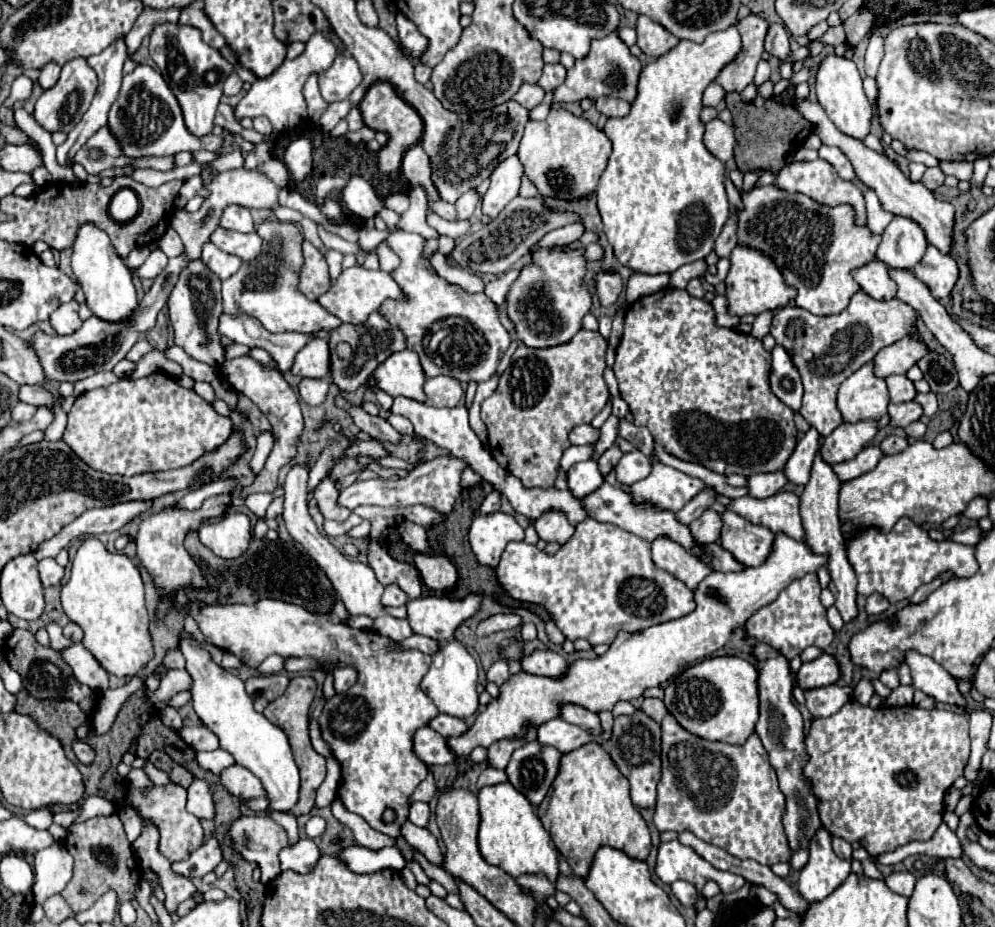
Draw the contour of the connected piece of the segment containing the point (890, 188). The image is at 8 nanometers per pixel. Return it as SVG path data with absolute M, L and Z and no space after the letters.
M795 98L795 110L807 120L813 124L815 128L815 134L821 138L823 144L829 144L829 146L839 146L841 152L851 160L853 168L855 168L855 174L857 178L867 184L871 190L875 190L875 194L879 196L881 200L881 206L883 210L895 214L895 216L903 216L903 218L911 218L913 222L917 222L923 232L925 232L925 238L929 244L937 246L941 252L949 254L949 248L951 248L951 232L953 232L953 206L949 202L941 202L933 196L931 190L927 190L921 182L913 182L909 180L901 170L899 166L889 160L885 154L881 152L875 152L871 148L865 146L865 142L861 142L859 138L853 138L849 134L843 134L833 122L831 118L827 116L825 108L819 104L819 102L811 102L809 98Z

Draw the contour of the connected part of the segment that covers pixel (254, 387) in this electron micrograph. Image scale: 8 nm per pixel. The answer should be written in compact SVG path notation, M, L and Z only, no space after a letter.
M245 368L243 372L221 372L221 378L227 380L235 390L247 394L259 406L259 410L271 422L273 436L275 436L275 446L273 446L263 470L255 476L255 482L245 488L235 488L231 492L231 498L245 498L255 492L273 492L277 488L277 474L279 474L281 466L289 464L297 456L297 442L303 434L303 416L301 416L297 394L291 390L291 386L285 382L285 378L281 374L277 374L275 370L267 370L267 368L249 368L249 370Z

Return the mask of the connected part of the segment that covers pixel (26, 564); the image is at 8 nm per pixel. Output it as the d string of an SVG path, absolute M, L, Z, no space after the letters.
M31 554L13 558L1 576L1 600L9 614L23 620L37 620L45 610L43 586L37 574L37 560Z

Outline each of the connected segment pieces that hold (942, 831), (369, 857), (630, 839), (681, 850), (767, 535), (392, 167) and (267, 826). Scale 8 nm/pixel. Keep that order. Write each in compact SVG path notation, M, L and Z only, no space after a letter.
M941 824L937 832L933 834L931 840L927 842L909 842L895 852L887 852L879 856L879 864L899 864L907 856L913 854L925 854L925 856L935 856L935 858L961 858L961 842L955 832L947 828L947 824Z
M347 846L341 848L339 854L335 854L337 860L341 860L349 870L357 874L373 874L385 868L401 870L405 866L405 858L397 846L381 848L381 850L369 850L363 846Z
M597 742L583 744L581 748L561 756L559 774L553 780L545 804L539 806L539 818L551 832L557 850L561 852L561 856L565 856L571 870L579 878L587 876L593 852L601 844L615 848L623 844L621 850L627 856L639 860L645 860L649 854L649 828L631 802L629 780L625 780L625 776L613 764L611 756Z
M679 840L659 844L655 872L665 884L673 884L677 880L687 880L695 884L695 888L699 890L699 900L695 904L697 910L705 906L701 890L707 880L715 880L721 886L721 892L735 892L745 884L743 876L713 868L707 860L701 860L697 852L693 852L689 846L683 846Z
M723 512L721 546L729 550L745 566L761 566L773 550L775 534L755 526L737 512Z
M375 82L365 98L361 100L359 104L359 110L363 114L363 120L369 128L375 128L375 130L385 130L389 134L389 142L379 150L377 154L377 166L379 166L379 172L397 180L399 178L399 170L401 170L401 160L403 160L403 154L417 142L421 142L421 136L423 136L423 120L421 116L413 110L413 106L409 106L395 90L393 84L389 82Z
M267 814L241 816L229 830L233 848L249 862L261 866L261 882L267 884L281 873L279 850L289 844L287 832Z

